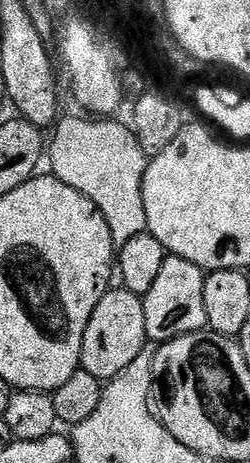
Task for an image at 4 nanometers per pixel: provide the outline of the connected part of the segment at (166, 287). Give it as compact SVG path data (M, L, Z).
M167 255L163 268L152 285L152 290L142 297L144 306L144 326L146 327L147 341L155 345L166 344L170 340L175 340L181 336L187 336L193 332L201 332L208 325L208 314L204 310L204 282L207 273L196 262L188 262L188 258Z

